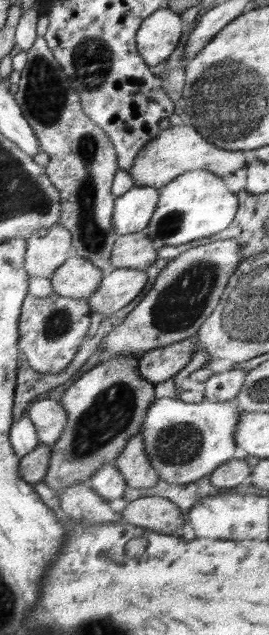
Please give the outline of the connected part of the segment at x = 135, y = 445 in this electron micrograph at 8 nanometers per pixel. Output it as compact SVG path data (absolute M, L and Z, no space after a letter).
M137 435L131 438L115 462L127 487L151 488L160 480L158 472L151 464L150 457L147 456L146 444L142 436Z

